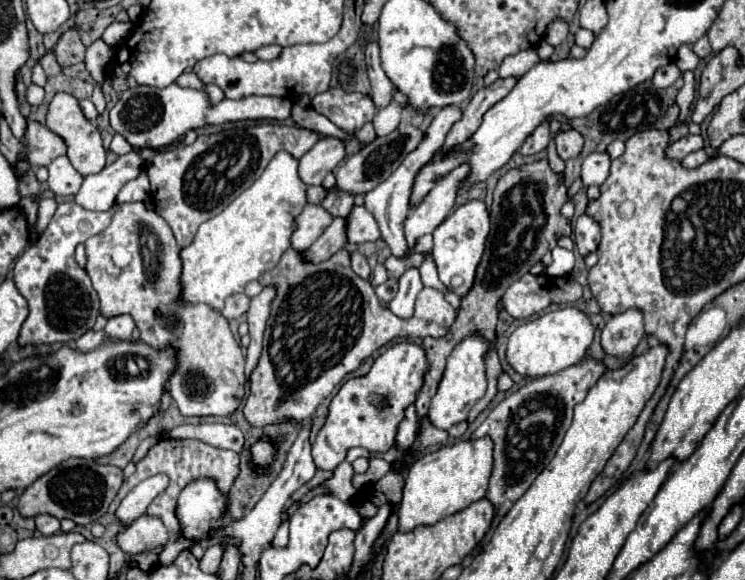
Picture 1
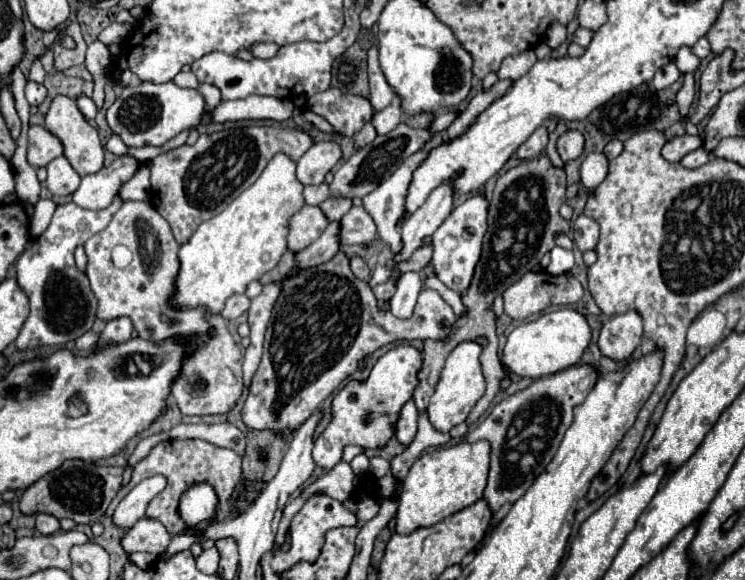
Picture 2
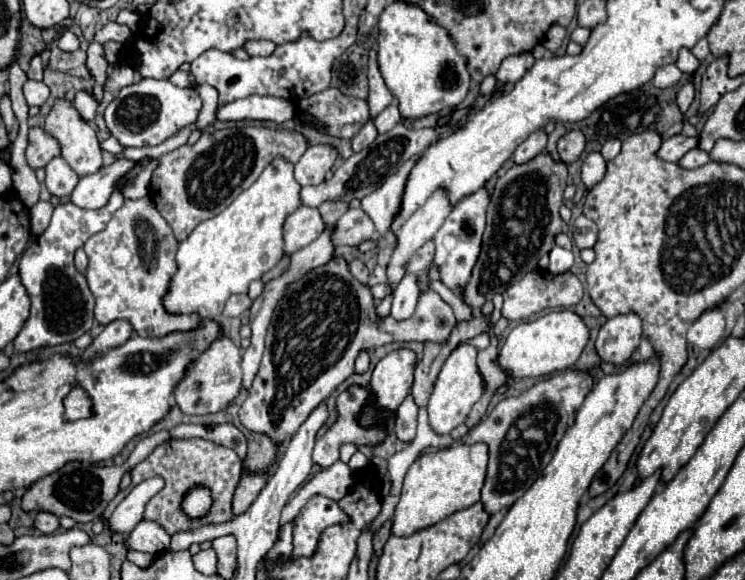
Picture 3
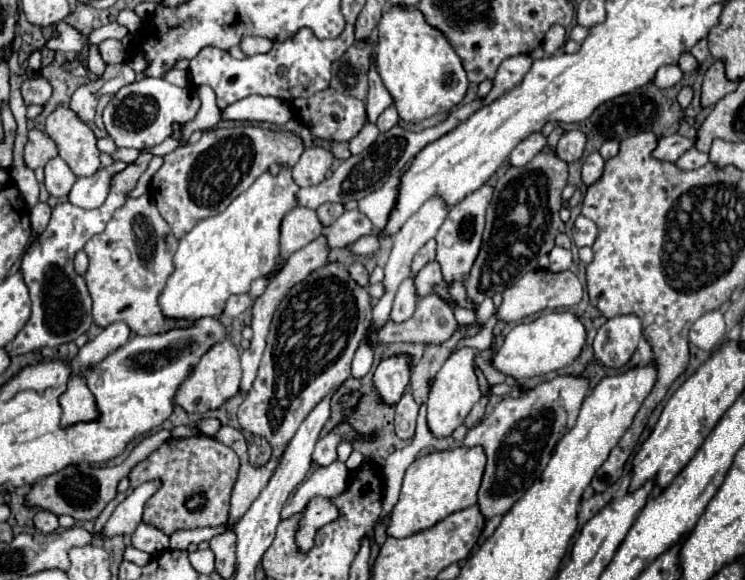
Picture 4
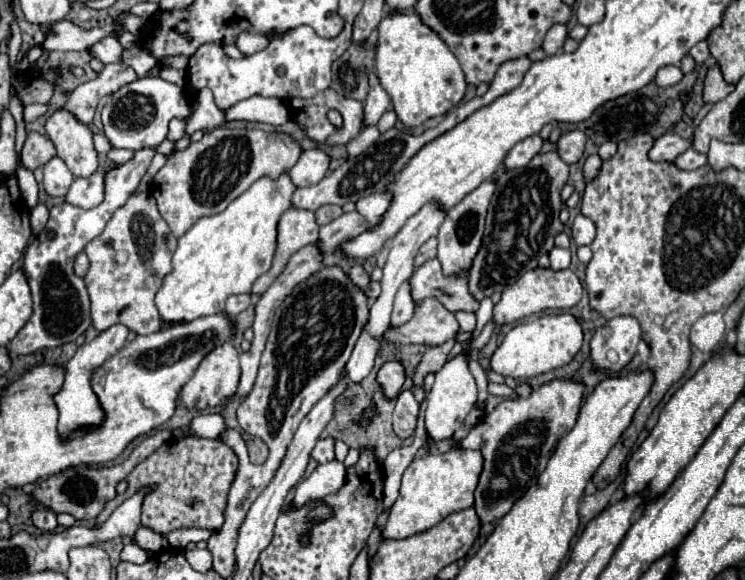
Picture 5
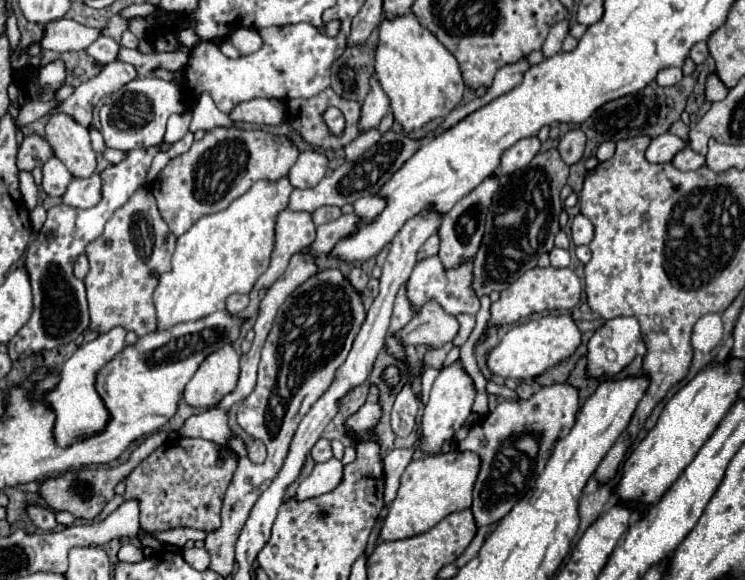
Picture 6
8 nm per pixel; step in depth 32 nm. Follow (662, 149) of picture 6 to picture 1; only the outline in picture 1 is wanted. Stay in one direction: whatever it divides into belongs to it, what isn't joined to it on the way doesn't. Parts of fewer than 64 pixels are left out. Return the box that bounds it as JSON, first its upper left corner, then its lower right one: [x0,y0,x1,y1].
[668,134,704,160]

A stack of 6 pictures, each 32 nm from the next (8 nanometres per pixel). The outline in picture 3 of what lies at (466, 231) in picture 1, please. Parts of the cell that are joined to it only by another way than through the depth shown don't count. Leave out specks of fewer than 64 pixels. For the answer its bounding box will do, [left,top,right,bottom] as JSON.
[432,188,488,288]

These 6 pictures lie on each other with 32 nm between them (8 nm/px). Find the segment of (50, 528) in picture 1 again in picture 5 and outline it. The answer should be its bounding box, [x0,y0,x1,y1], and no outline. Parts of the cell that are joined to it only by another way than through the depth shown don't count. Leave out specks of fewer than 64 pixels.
[32,510,58,532]

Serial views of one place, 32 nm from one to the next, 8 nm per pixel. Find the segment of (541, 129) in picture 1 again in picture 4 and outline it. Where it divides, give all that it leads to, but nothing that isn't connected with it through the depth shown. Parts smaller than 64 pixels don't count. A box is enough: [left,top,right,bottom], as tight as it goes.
[510,132,546,166]

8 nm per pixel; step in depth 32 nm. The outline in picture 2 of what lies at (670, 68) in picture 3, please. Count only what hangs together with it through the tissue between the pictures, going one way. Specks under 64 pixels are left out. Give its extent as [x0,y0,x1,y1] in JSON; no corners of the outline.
[652,62,682,88]

